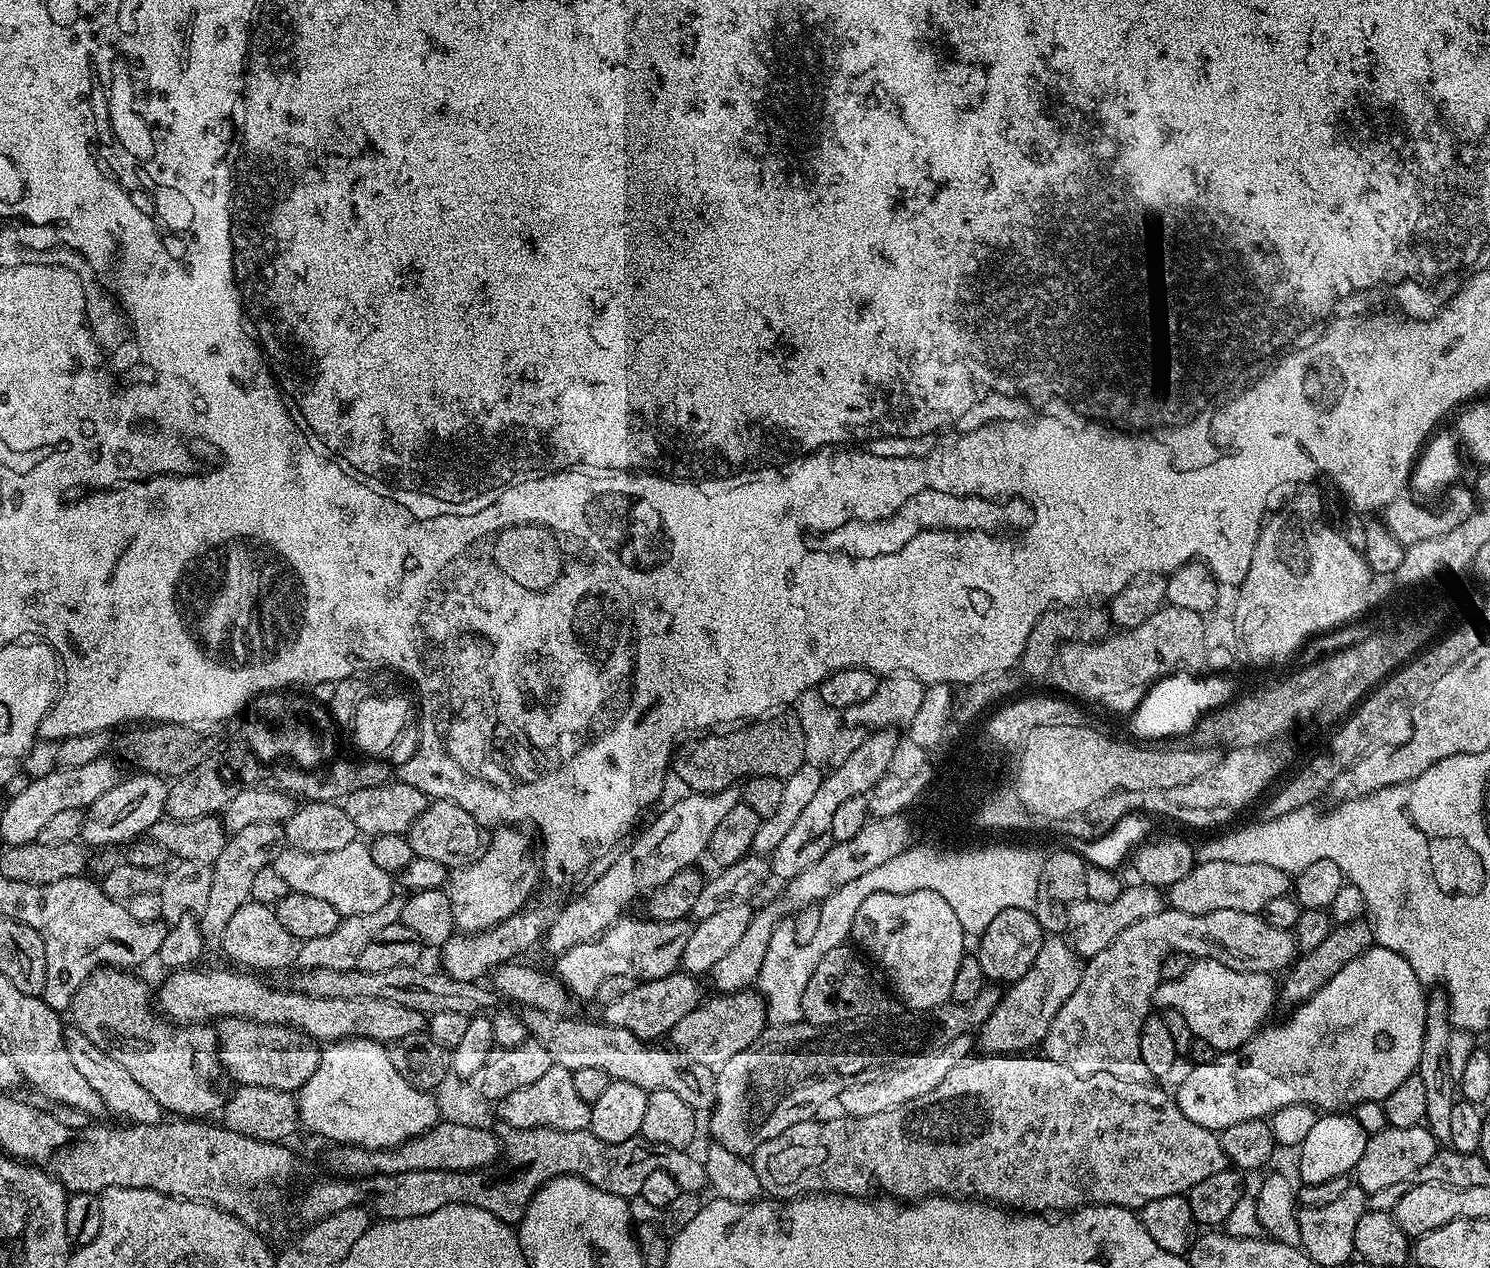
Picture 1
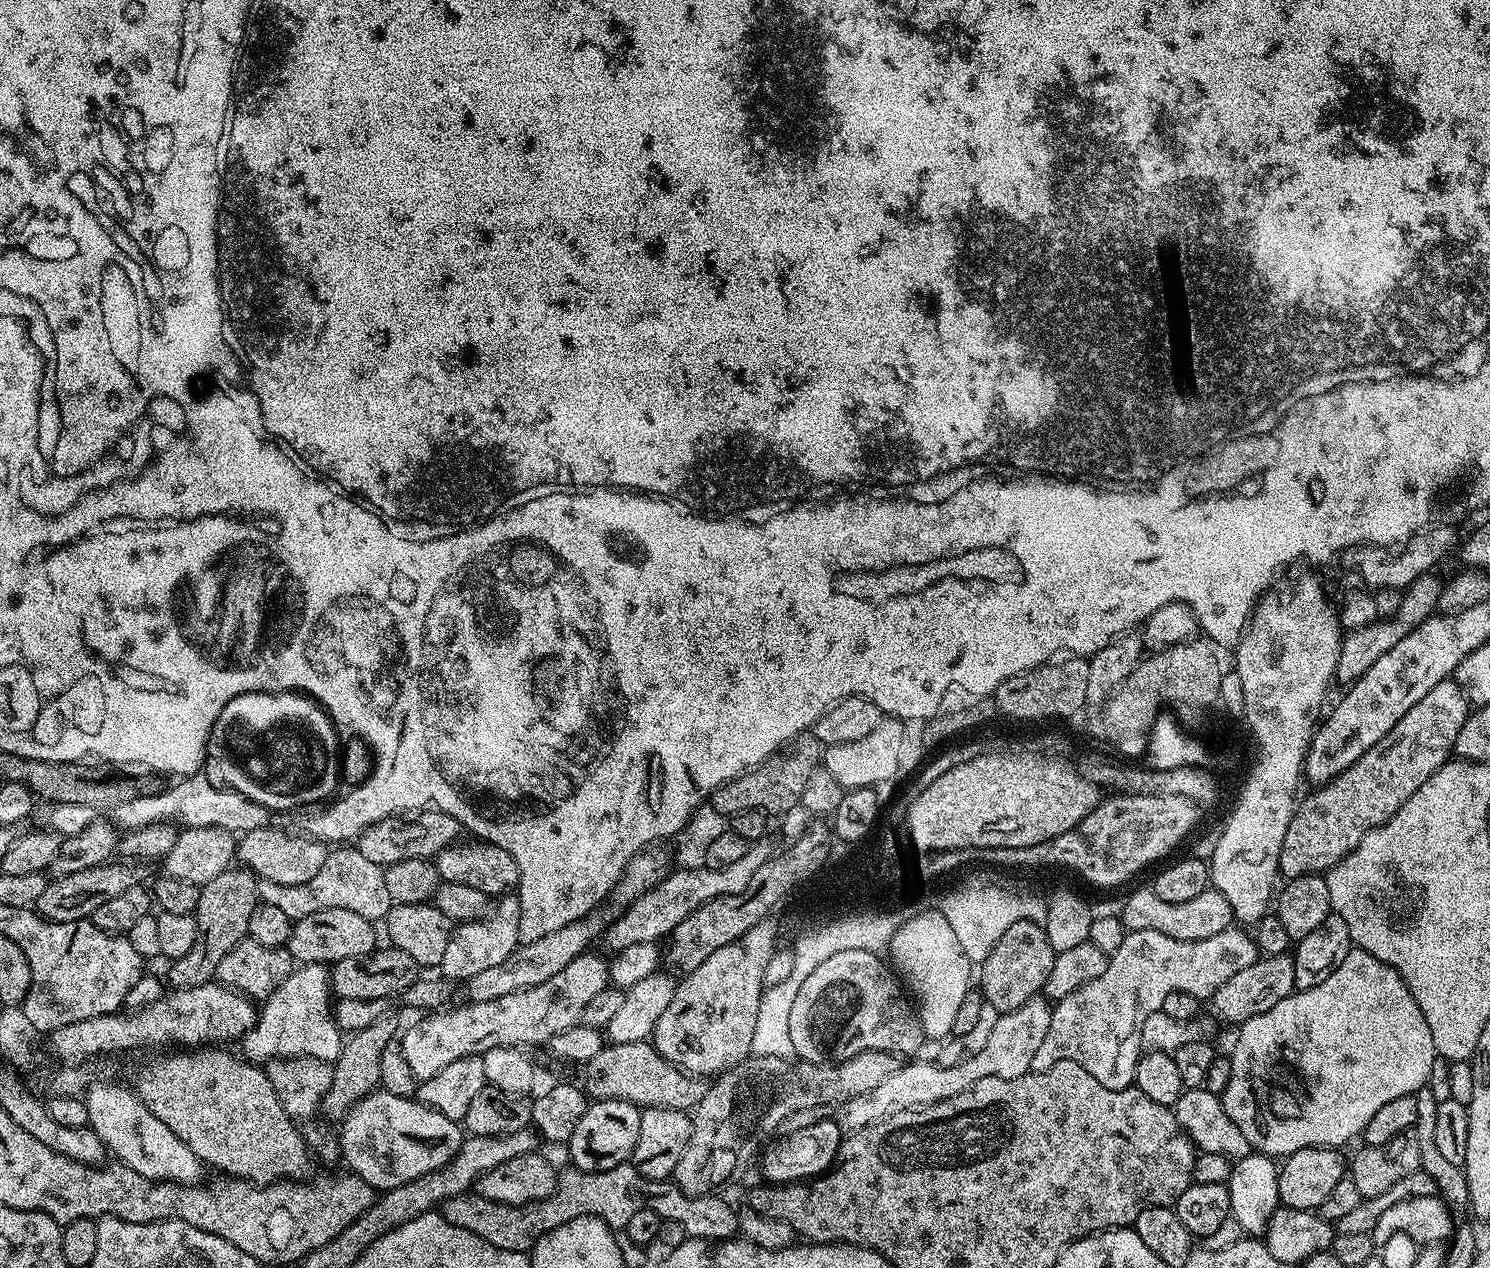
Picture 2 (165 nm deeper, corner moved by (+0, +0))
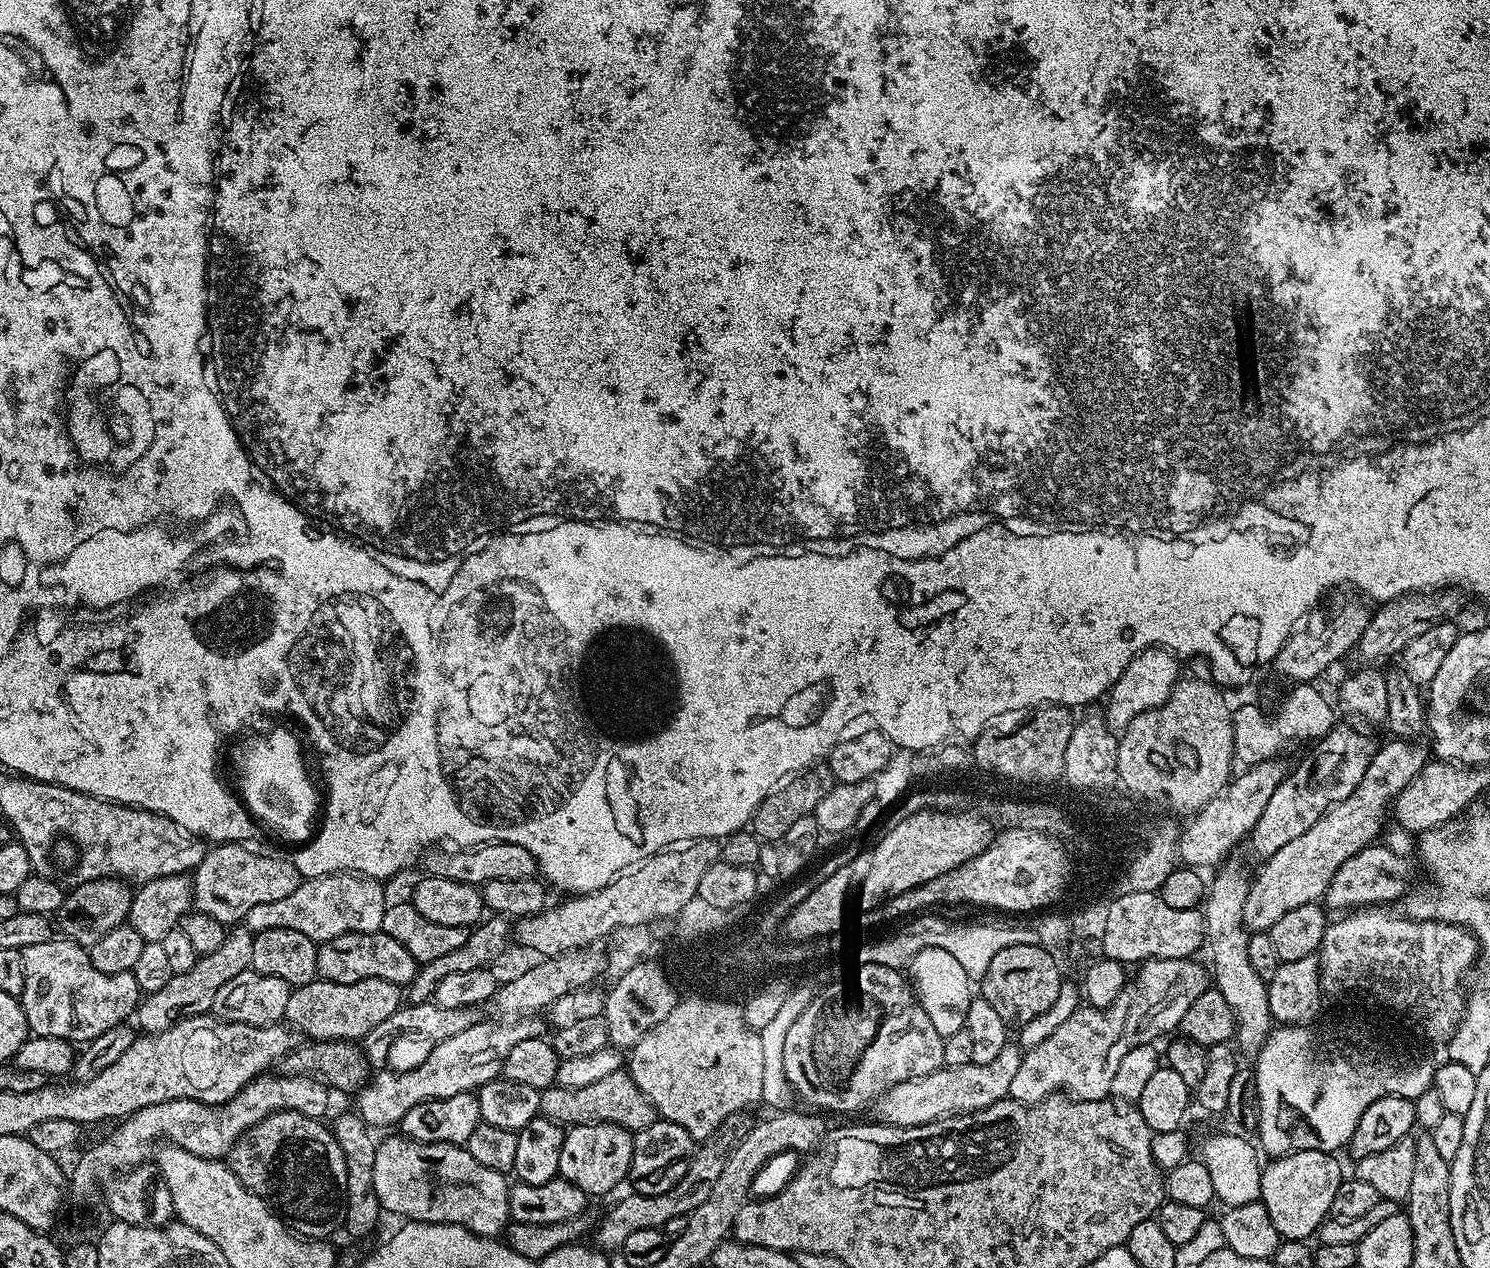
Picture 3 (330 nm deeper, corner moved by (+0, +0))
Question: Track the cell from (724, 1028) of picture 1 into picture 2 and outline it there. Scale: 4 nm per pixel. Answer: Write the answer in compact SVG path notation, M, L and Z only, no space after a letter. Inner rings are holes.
M648 1040L638 1042L605 1043L594 1058L583 1065L582 1087L593 1101L625 1100L645 1108L679 1108L691 1110L704 1097L706 1087L703 1079L697 1078L664 1060Z

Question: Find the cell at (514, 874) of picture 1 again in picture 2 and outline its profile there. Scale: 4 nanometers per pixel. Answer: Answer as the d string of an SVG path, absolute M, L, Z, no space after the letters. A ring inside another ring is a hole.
M504 894L483 918L460 922L453 927L450 942L446 942L446 954L438 966L445 980L467 982L474 974L490 970L506 962L522 940L522 900L519 895Z

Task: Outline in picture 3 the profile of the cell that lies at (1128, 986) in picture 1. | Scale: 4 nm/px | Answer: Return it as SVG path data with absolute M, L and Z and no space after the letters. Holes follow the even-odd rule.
M1166 958L1165 960L1146 960L1135 969L1136 977L1129 979L1124 988L1114 998L1114 1002L1108 1008L1094 1008L1081 1006L1067 1018L1058 1030L1050 1034L1048 1038L1036 1048L1027 1049L1023 1053L1018 1074L1010 1082L1008 1096L1017 1100L1020 1104L1037 1104L1045 1100L1047 1096L1059 1093L1063 1090L1067 1095L1077 1100L1103 1100L1111 1093L1114 1074L1118 1074L1118 1065L1134 1046L1142 1046L1159 1041L1159 1036L1172 1032L1184 1023L1186 1010L1198 998L1198 994L1206 991L1210 984L1210 976L1204 973L1200 964L1189 958Z

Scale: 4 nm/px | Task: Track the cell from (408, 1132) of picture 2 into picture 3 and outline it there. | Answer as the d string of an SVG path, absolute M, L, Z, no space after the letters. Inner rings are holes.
M395 1135L386 1137L384 1141L381 1139L376 1145L376 1153L374 1154L374 1194L378 1194L378 1202L385 1213L393 1212L396 1216L404 1216L400 1218L408 1222L421 1220L431 1224L457 1224L463 1228L469 1228L474 1234L489 1238L499 1237L507 1229L510 1223L508 1214L508 1189L510 1184L509 1181L504 1181L507 1180L505 1173L490 1170L490 1166L482 1166L478 1162L474 1162L474 1158L468 1153L467 1147L458 1144L420 1144L418 1141L409 1140L403 1135Z

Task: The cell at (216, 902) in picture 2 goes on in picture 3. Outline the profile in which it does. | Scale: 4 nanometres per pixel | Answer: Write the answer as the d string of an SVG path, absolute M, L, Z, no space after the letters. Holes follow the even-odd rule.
M243 926L233 927L223 940L222 946L210 954L200 956L186 970L186 974L173 974L162 986L162 990L147 993L141 999L137 1009L132 1013L130 1020L141 1033L155 1034L170 1030L178 1021L191 1016L203 1016L211 1013L214 994L222 990L226 982L236 978L238 974L247 971L253 958L253 933Z

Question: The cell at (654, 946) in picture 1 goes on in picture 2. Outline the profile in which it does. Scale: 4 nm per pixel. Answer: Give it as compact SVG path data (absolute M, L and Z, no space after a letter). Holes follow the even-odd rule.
M588 950L583 956L574 958L562 970L558 970L554 978L546 978L546 982L538 986L530 986L490 1002L464 1002L461 1008L448 1006L443 1010L429 1011L420 1016L422 1018L417 1024L409 1028L407 1025L398 1043L417 1081L434 1078L442 1066L450 1066L450 1062L458 1062L470 1056L480 1056L491 1048L543 1045L554 1034L577 1023L582 1014L582 1006L586 1006L586 1002L590 1002L598 990L610 984L609 961L605 957L595 956L593 952Z

